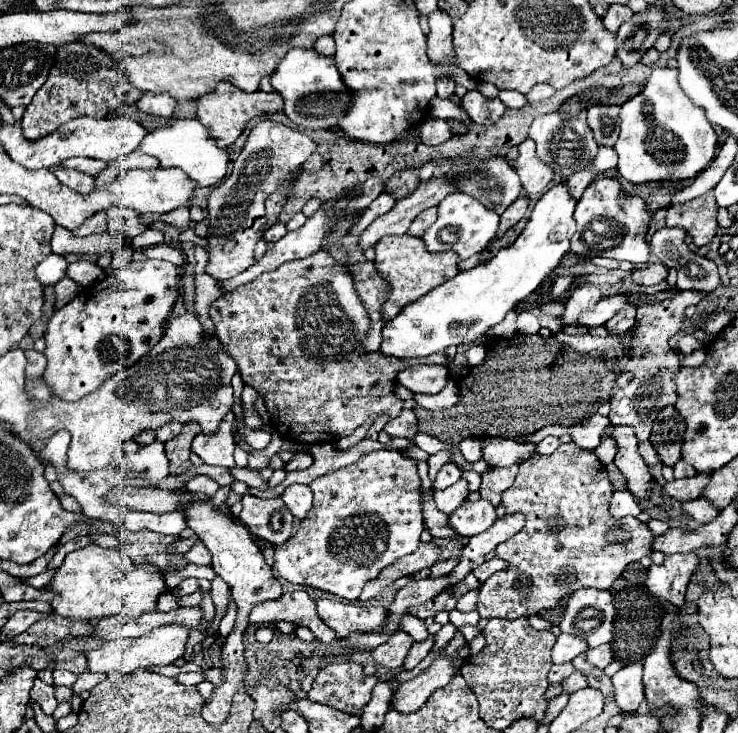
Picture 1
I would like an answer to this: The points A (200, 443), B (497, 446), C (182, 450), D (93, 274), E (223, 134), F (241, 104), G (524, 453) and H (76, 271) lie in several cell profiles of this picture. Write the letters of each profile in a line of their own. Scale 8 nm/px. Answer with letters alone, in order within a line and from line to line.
A
B G
C
D H
E F

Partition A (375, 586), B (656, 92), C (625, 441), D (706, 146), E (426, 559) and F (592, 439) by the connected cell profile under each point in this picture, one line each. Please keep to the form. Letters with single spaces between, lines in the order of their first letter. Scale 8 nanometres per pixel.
A E
B D
C
F

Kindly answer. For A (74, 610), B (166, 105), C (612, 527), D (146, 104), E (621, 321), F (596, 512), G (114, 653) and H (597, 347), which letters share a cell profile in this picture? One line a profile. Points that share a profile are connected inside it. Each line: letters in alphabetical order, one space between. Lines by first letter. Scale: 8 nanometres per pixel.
A
B D
C F
E
G
H

